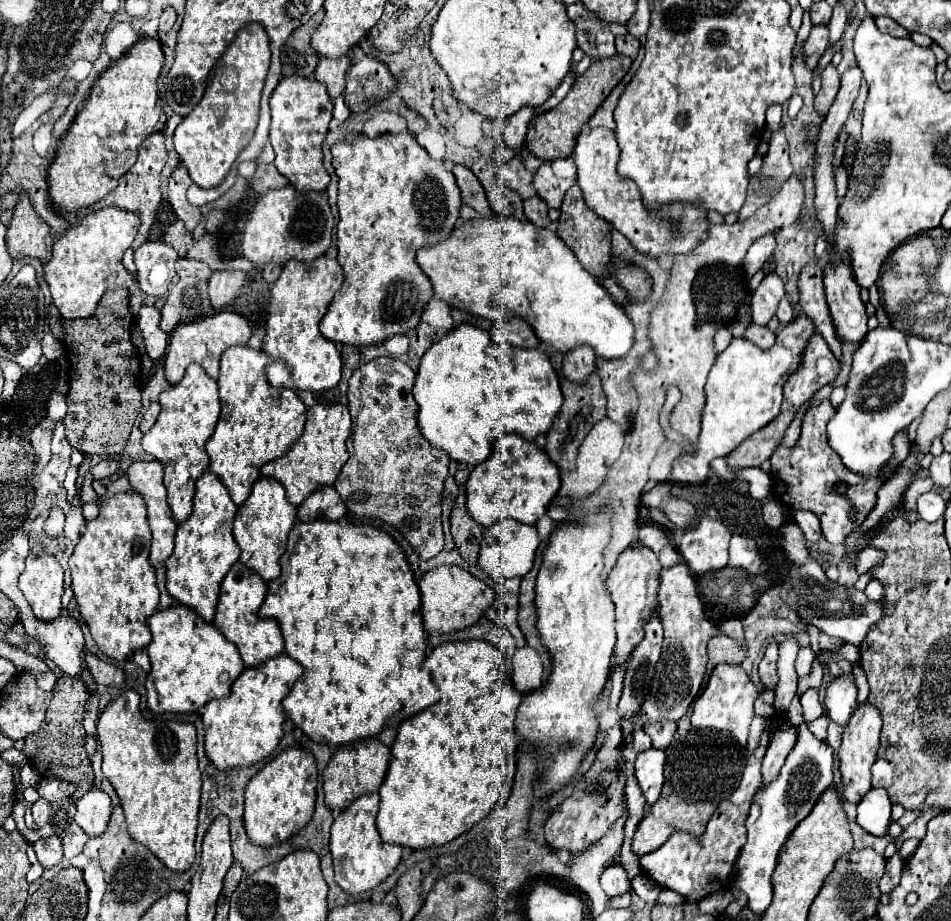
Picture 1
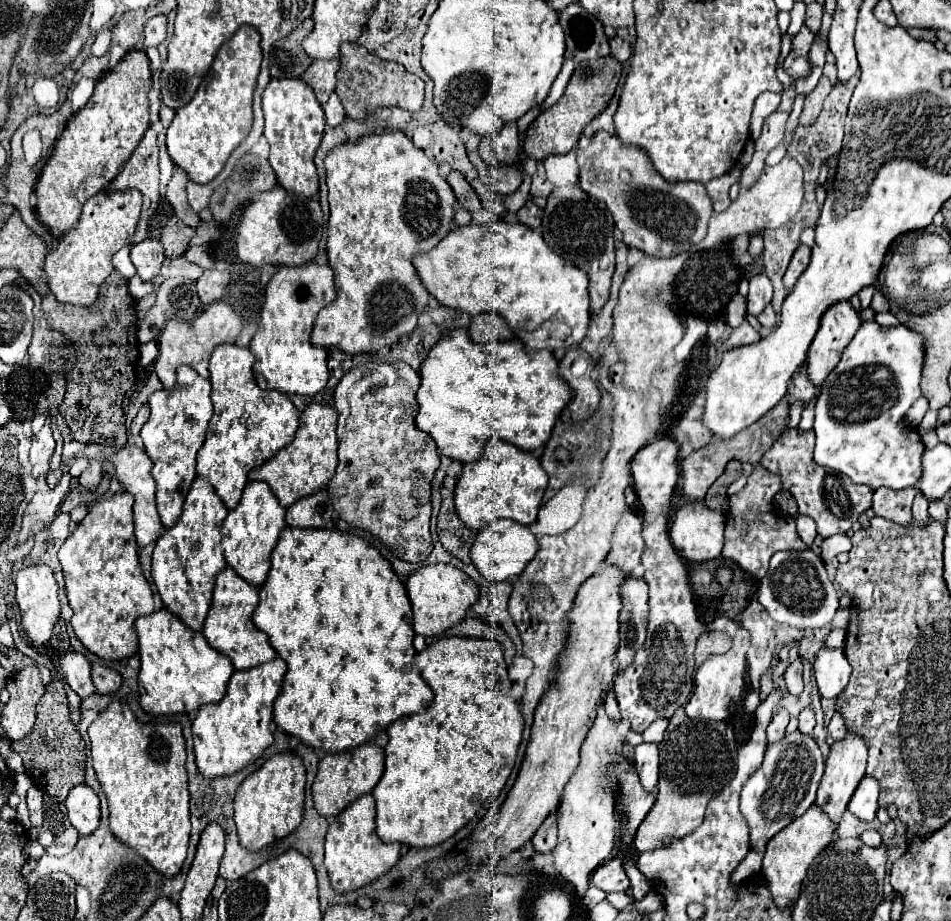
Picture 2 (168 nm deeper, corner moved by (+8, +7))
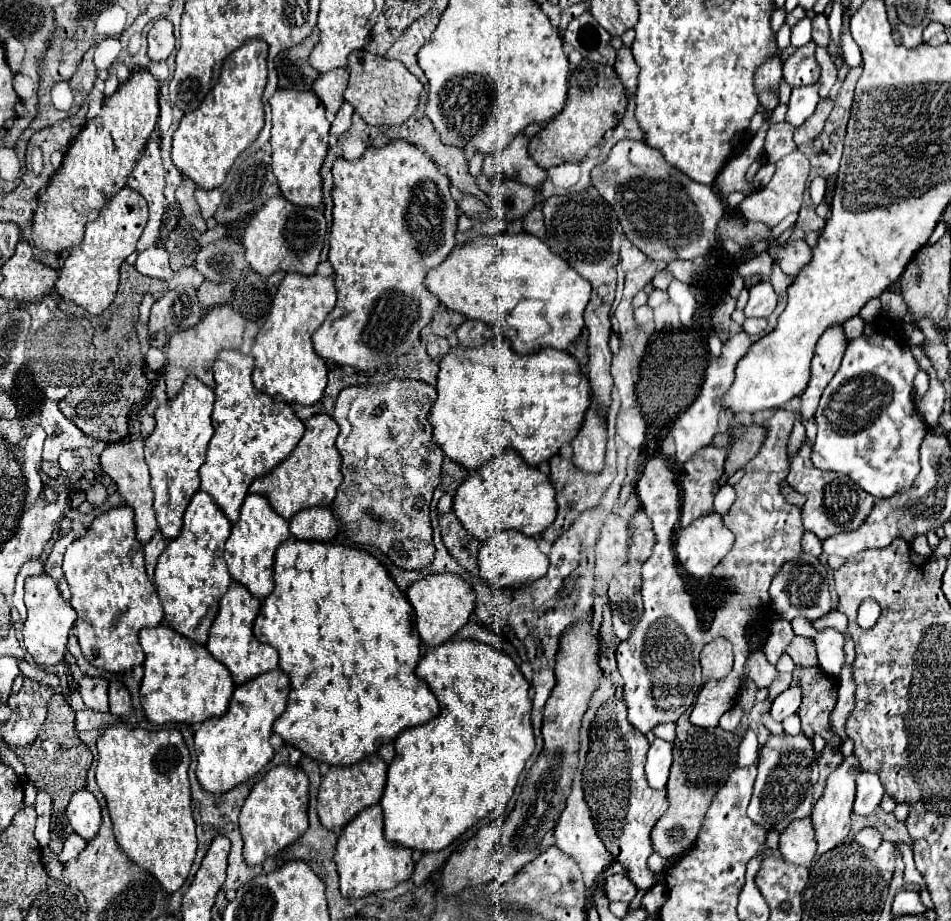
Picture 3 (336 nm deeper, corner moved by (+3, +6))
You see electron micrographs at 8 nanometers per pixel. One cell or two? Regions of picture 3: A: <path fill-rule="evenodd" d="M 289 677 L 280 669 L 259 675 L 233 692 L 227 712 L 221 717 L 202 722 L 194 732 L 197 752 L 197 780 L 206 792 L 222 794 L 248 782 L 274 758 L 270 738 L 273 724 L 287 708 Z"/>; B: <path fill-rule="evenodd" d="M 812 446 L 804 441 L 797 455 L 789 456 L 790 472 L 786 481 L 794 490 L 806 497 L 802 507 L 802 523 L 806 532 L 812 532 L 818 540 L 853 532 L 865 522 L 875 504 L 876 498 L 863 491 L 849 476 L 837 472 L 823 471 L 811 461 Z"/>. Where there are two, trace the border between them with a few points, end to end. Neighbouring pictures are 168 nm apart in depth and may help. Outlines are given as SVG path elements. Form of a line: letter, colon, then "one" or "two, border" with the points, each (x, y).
A: one
B: one

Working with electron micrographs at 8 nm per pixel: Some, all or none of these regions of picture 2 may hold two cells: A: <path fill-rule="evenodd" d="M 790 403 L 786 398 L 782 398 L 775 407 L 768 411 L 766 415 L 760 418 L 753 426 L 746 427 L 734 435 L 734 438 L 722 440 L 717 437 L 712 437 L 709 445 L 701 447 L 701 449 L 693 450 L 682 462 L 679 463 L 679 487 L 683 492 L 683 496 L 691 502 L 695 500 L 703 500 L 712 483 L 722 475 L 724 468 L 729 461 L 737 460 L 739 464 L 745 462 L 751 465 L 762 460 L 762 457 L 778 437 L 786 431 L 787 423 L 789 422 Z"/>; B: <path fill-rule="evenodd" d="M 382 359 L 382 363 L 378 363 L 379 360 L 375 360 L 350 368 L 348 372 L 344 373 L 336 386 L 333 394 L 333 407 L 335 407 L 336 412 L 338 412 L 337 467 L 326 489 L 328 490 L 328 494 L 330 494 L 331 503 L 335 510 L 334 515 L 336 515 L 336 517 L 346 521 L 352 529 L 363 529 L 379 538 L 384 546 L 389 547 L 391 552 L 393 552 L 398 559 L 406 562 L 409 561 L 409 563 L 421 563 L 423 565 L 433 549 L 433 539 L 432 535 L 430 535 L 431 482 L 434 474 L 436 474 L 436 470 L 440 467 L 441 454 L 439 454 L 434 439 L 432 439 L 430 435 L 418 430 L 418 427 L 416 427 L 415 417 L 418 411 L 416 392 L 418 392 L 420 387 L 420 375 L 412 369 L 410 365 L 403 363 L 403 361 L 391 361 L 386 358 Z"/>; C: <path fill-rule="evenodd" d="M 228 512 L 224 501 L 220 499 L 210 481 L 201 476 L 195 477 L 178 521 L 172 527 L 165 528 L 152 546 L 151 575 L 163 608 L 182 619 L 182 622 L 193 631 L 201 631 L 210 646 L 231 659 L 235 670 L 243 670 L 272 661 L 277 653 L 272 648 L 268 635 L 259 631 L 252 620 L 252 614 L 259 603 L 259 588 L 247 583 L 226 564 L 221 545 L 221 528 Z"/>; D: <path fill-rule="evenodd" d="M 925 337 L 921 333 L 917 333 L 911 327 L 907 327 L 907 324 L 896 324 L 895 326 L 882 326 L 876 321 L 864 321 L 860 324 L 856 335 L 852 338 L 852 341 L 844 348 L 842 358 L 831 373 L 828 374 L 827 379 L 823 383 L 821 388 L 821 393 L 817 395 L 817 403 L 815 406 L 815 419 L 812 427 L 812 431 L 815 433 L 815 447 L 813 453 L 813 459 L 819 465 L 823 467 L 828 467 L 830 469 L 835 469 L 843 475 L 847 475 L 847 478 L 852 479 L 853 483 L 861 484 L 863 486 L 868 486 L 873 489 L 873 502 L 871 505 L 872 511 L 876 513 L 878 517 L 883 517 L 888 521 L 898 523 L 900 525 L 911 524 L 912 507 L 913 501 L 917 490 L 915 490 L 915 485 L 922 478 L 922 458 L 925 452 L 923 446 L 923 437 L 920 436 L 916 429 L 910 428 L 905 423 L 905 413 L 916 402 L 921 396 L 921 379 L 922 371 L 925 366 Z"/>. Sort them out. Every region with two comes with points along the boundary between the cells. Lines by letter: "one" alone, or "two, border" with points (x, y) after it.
A: one
B: one
C: two, border (226, 565), (214, 578), (211, 600), (201, 630)
D: two, border (914, 486), (910, 485), (897, 490), (880, 486), (873, 490)

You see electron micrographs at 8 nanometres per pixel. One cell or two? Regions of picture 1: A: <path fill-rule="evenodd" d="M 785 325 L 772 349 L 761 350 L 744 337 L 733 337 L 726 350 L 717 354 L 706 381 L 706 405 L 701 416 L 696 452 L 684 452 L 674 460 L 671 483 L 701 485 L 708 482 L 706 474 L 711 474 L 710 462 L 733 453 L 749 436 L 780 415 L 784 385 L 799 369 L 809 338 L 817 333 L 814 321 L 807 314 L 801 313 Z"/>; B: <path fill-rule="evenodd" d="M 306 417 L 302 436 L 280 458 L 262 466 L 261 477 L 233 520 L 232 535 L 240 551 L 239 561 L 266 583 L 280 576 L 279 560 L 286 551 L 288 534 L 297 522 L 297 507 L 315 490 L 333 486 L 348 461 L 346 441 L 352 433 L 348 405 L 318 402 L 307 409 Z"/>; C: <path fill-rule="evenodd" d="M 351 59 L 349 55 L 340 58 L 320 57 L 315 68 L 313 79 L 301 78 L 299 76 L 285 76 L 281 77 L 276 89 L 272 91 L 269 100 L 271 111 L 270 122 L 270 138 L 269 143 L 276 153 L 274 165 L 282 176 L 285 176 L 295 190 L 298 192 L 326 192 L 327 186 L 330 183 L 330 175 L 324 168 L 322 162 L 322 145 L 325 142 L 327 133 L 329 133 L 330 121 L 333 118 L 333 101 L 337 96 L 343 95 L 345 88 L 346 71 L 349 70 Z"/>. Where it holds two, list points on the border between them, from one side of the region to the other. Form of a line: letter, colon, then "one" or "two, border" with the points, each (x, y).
A: one
B: two, border (261, 477), (272, 477), (276, 480), (282, 486), (285, 497), (296, 507)
C: two, border (314, 79), (320, 81), (325, 86), (327, 94), (332, 101)

